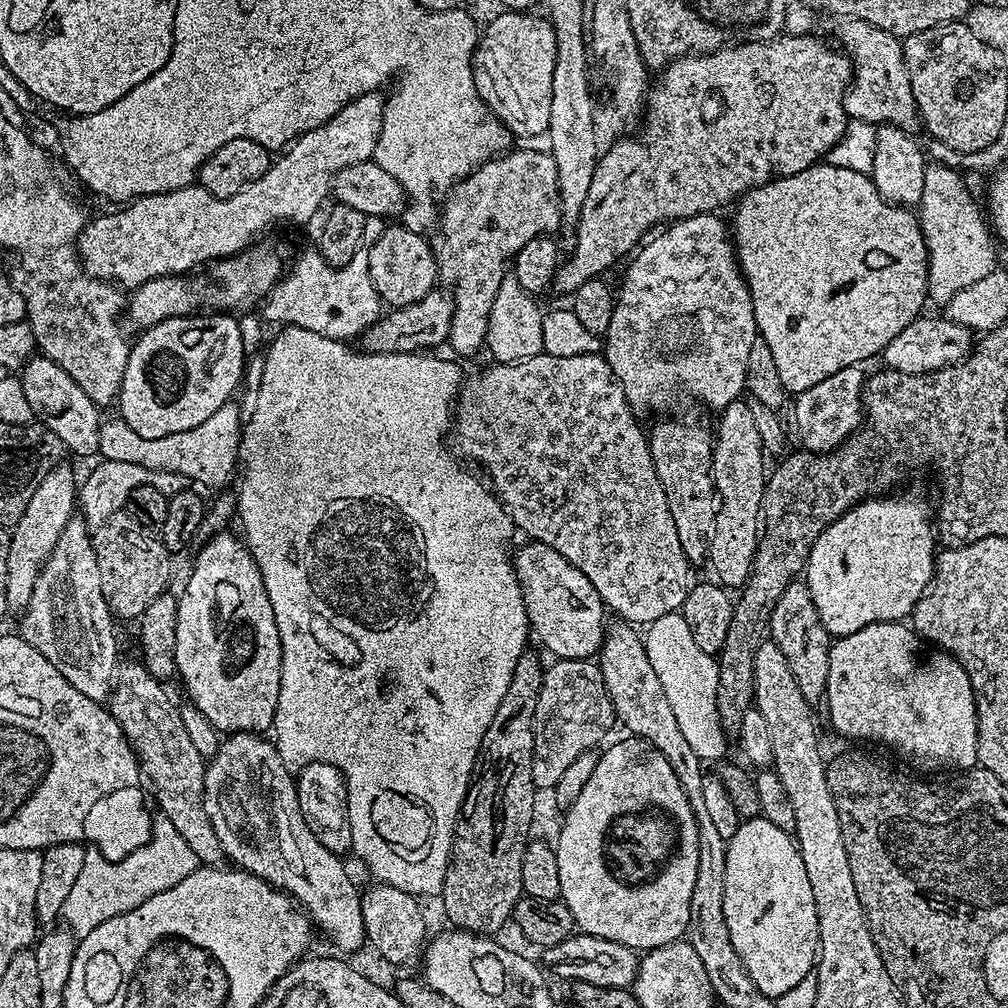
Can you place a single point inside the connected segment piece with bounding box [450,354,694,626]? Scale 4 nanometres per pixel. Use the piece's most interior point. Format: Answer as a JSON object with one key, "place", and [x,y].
{"place":[564,454]}

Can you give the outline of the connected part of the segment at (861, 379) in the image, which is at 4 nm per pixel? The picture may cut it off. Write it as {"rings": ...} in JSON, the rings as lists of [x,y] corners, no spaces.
{"rings":[[[863,367],[838,370],[838,374],[830,374],[830,378],[822,378],[818,386],[810,386],[810,390],[799,393],[796,400],[796,432],[805,449],[810,452],[833,452],[845,440],[849,440],[860,431],[865,423],[864,386],[866,372]]]}

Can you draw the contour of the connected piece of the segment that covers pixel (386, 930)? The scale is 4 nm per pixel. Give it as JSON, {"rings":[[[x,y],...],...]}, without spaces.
{"rings":[[[373,883],[361,893],[365,937],[392,964],[412,964],[421,959],[429,939],[428,920],[419,908],[417,897],[406,894],[389,884]]]}

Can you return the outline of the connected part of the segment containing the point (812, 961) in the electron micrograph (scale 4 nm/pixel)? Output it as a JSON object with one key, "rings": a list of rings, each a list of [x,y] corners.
{"rings":[[[762,815],[741,822],[734,838],[727,841],[727,847],[726,898],[722,902],[722,910],[726,910],[730,942],[734,942],[734,950],[738,950],[742,966],[746,966],[746,974],[754,978],[754,986],[767,996],[781,996],[786,994],[786,990],[798,986],[802,978],[813,975],[818,960],[818,910],[814,906],[810,878],[806,878],[806,866],[802,866],[802,854],[789,832],[774,826],[774,822]]]}

